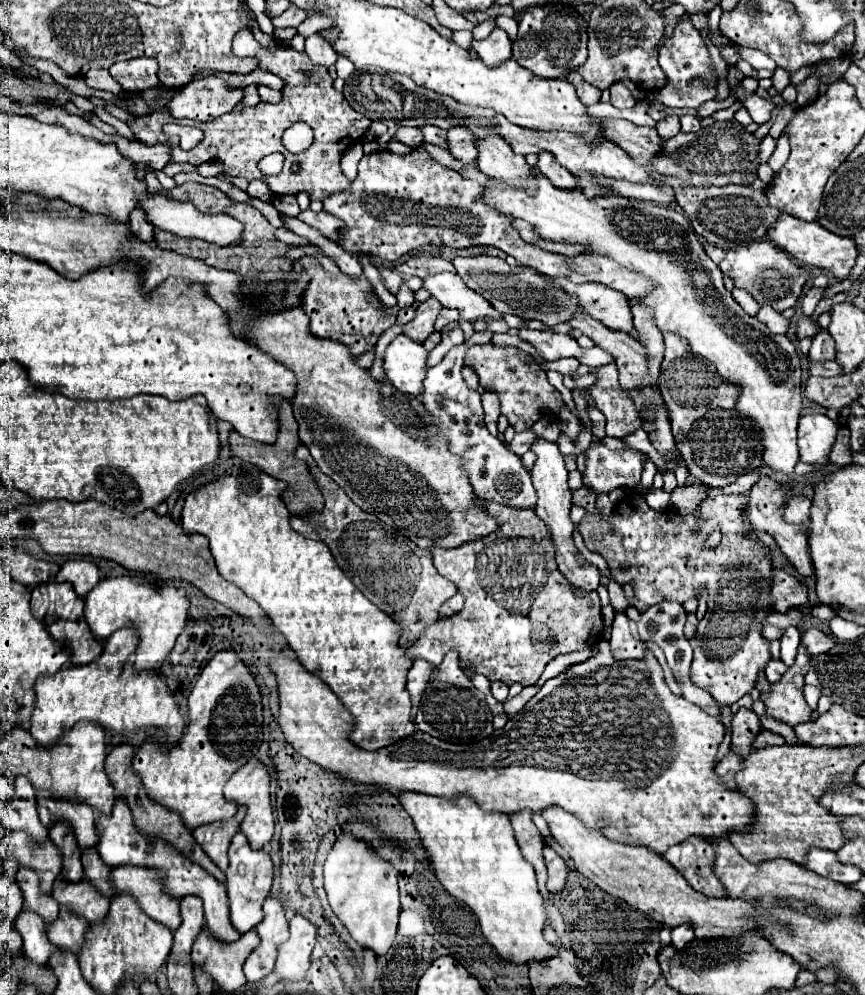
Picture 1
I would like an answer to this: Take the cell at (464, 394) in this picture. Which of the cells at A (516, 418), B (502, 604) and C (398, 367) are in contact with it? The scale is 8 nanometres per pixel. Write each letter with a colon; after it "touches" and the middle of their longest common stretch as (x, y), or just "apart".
A: touches (465, 355)
B: touches (515, 506)
C: touches (423, 382)

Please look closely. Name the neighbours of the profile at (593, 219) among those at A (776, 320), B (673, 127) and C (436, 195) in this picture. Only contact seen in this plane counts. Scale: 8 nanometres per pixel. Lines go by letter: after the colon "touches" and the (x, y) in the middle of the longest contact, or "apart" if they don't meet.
A: touches (768, 327)
B: apart
C: touches (629, 269)

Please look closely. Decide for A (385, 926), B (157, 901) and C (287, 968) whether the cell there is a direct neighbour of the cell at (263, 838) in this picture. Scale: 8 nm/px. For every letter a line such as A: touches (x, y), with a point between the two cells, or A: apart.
A: apart
B: apart
C: apart

